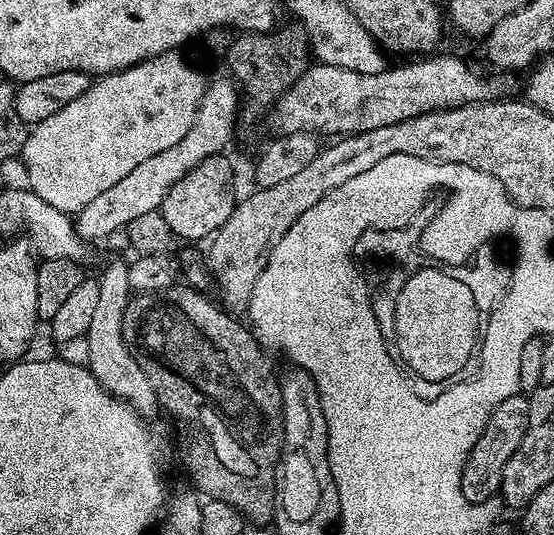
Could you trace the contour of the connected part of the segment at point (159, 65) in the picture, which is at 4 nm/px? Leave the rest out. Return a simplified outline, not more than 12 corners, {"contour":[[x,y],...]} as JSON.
{"contour":[[179,52],[30,127],[26,185],[74,216],[193,128]]}

